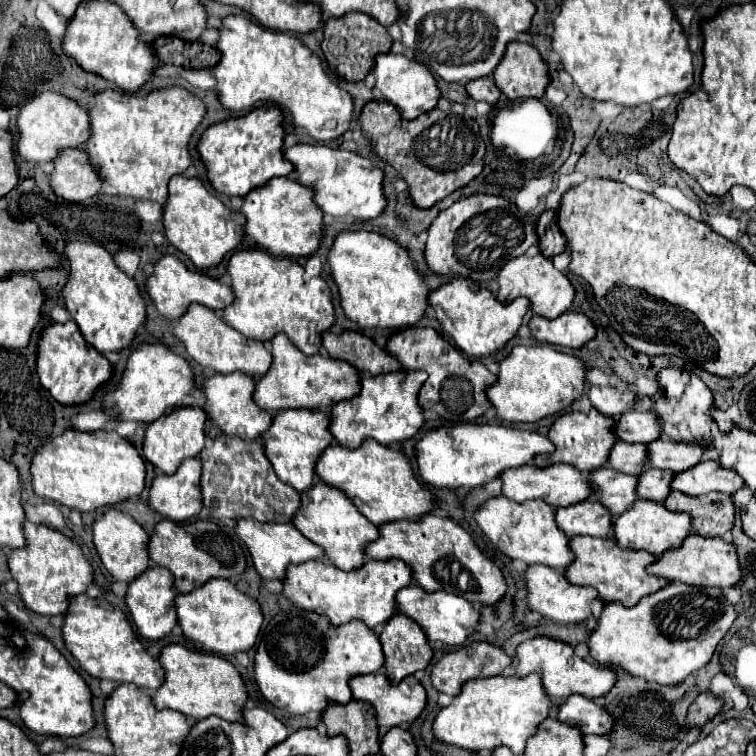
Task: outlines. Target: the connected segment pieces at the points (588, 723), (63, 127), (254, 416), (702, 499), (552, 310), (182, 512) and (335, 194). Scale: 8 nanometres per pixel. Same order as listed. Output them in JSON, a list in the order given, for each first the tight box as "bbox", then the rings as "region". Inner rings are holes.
[{"bbox":[559,696,613,734],"region":[[[569,696],[559,706],[559,722],[579,728],[583,734],[607,734],[613,728],[611,714],[585,696]]]},{"bbox":[17,92,89,162],"region":[[[43,92],[29,98],[17,116],[17,126],[17,154],[27,162],[51,162],[53,158],[57,158],[59,150],[81,148],[89,140],[87,110],[75,100],[57,92]]]},{"bbox":[203,372,271,440],"region":[[[243,372],[231,374],[215,374],[203,382],[203,410],[213,426],[217,426],[223,434],[259,440],[259,434],[269,428],[271,412],[261,410],[253,400],[253,376]]]},{"bbox":[663,492,735,536],"region":[[[671,492],[663,506],[673,512],[687,512],[691,516],[691,530],[699,536],[723,536],[733,528],[735,506],[727,494],[705,494],[705,496],[685,496],[681,492]]]},{"bbox":[497,254,575,318],"region":[[[541,254],[537,256],[519,256],[519,258],[513,258],[509,260],[497,274],[497,284],[499,284],[499,290],[497,290],[497,298],[499,302],[507,304],[519,296],[525,296],[529,298],[531,306],[531,314],[537,314],[537,316],[543,316],[543,318],[557,318],[561,316],[565,310],[569,310],[571,302],[573,302],[573,296],[575,296],[575,288],[571,286],[569,278],[559,272],[551,258],[545,258]]]},{"bbox":[149,458,201,522],"region":[[[195,458],[183,460],[175,474],[159,474],[149,492],[149,508],[173,522],[185,522],[201,512],[201,464]]]},{"bbox":[283,144,383,220],"region":[[[295,144],[291,148],[283,148],[283,156],[293,164],[297,180],[313,190],[313,202],[317,202],[323,214],[371,220],[383,212],[383,172],[375,168],[371,160],[361,158],[355,152],[329,148],[323,144]]]}]

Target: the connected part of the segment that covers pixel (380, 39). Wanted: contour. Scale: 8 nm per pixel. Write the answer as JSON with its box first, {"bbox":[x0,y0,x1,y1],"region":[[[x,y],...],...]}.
{"bbox":[321,12,391,82],"region":[[[349,12],[341,18],[329,18],[323,22],[323,42],[321,42],[323,56],[327,64],[349,82],[363,80],[369,74],[375,56],[381,52],[389,52],[389,48],[391,36],[387,34],[387,28],[367,14]]]}

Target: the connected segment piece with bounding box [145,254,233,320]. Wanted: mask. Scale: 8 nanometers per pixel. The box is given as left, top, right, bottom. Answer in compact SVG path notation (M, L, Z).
M161 256L157 262L155 262L155 268L153 268L153 274L147 276L145 280L145 290L149 294L149 298L153 300L155 308L165 316L165 318L179 318L189 304L197 302L197 304L203 304L203 306L209 306L211 310L215 312L221 312L223 306L231 304L233 300L233 292L227 284L221 284L217 282L215 278L207 276L207 274L201 274L201 272L191 272L189 268L185 268L185 264L181 260L177 260L175 256Z

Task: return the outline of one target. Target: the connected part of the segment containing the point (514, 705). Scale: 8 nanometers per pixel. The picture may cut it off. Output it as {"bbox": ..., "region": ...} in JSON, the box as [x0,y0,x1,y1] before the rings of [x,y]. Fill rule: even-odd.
{"bbox":[433,674,553,754],"region":[[[529,674],[525,678],[493,676],[485,680],[471,680],[463,684],[463,690],[453,698],[451,706],[439,710],[433,722],[433,736],[443,744],[469,752],[507,746],[513,754],[523,754],[527,738],[547,718],[551,706],[553,704],[543,692],[539,674]]]}

